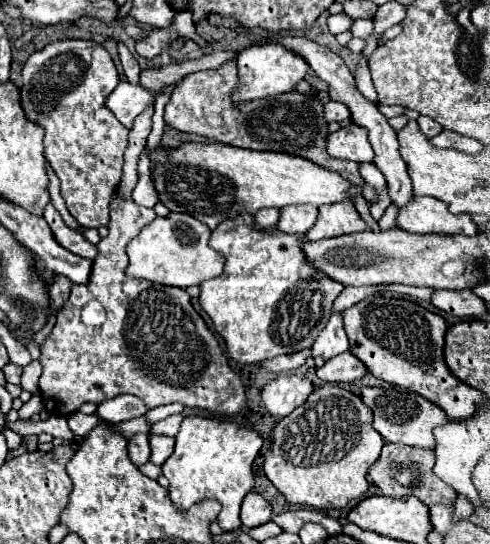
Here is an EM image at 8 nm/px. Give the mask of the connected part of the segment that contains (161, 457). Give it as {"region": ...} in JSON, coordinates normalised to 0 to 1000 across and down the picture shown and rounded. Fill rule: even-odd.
{"region":[[[306,800],[306,825],[310,825],[306,847],[314,855],[331,855],[355,829],[355,803],[314,803],[314,800]]]}

